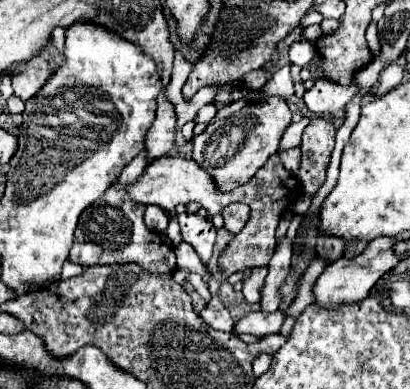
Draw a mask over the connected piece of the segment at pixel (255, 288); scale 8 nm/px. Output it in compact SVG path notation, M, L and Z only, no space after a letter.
M259 267L259 269L253 269L251 279L245 281L245 285L243 285L243 297L247 299L247 303L257 303L259 301L259 289L263 285L265 275L267 275L267 267Z

